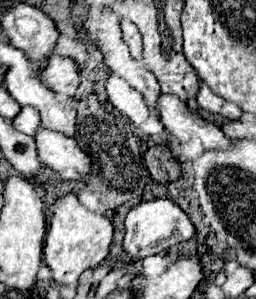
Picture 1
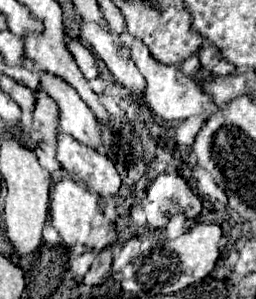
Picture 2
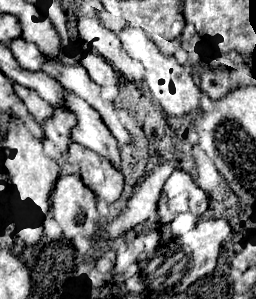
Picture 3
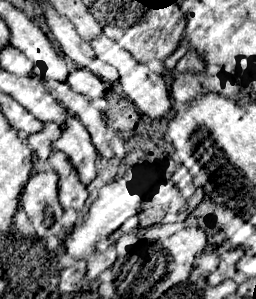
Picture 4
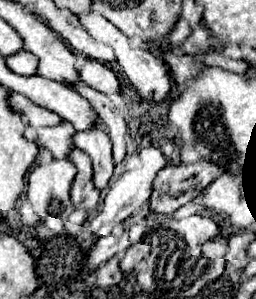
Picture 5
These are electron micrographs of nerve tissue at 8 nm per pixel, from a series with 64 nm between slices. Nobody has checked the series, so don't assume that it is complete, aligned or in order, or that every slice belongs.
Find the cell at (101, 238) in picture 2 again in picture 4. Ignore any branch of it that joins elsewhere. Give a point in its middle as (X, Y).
(40, 196)

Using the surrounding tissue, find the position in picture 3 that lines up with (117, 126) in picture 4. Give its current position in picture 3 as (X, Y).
(140, 122)

